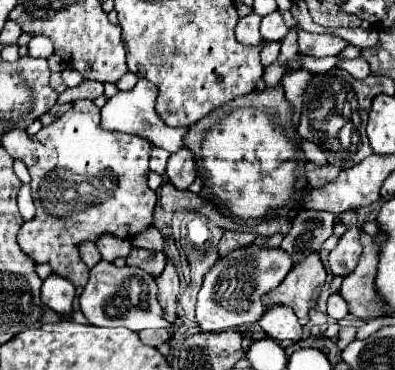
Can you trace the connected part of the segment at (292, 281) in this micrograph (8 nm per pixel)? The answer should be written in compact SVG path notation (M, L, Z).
M312 253L308 259L296 263L280 287L264 295L264 301L280 301L282 305L292 307L300 319L300 325L308 325L308 311L316 307L324 279L326 271L322 267L322 261L318 253Z

